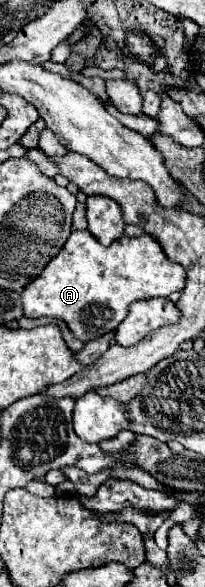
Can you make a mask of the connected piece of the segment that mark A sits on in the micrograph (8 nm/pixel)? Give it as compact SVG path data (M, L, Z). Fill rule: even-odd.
M89 230L71 232L61 252L49 262L45 272L37 276L21 292L23 314L27 318L51 316L63 320L73 336L83 344L113 332L127 316L127 308L135 300L169 296L185 288L185 268L169 262L155 238L143 234L139 238L121 236L111 246L99 244Z

